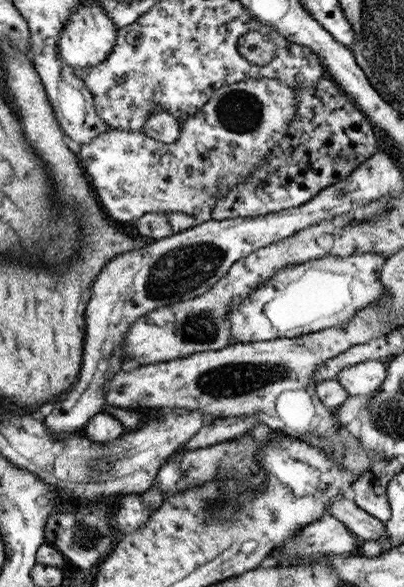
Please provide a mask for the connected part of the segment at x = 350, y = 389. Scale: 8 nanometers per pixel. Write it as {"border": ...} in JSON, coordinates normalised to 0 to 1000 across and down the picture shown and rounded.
{"border":[[[913,613],[854,624],[837,632],[832,647],[864,675],[906,675],[938,666],[955,641],[955,615]]]}

